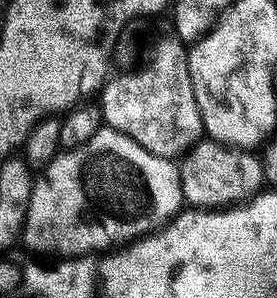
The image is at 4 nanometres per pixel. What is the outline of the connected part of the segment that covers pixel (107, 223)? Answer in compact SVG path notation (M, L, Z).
M106 127L89 143L60 152L38 174L31 186L29 211L23 224L22 244L35 253L56 253L59 259L99 255L116 247L130 245L163 228L184 208L179 166L172 158L158 157L123 133Z

